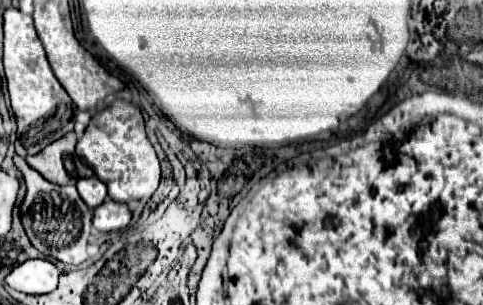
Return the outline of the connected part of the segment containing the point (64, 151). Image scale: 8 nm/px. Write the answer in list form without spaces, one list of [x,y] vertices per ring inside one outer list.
[[[70,131],[68,135],[60,137],[58,141],[50,143],[46,149],[42,149],[38,155],[26,159],[44,179],[50,179],[58,185],[76,185],[78,179],[94,175],[86,163],[74,163],[78,161],[76,151],[76,133]]]

